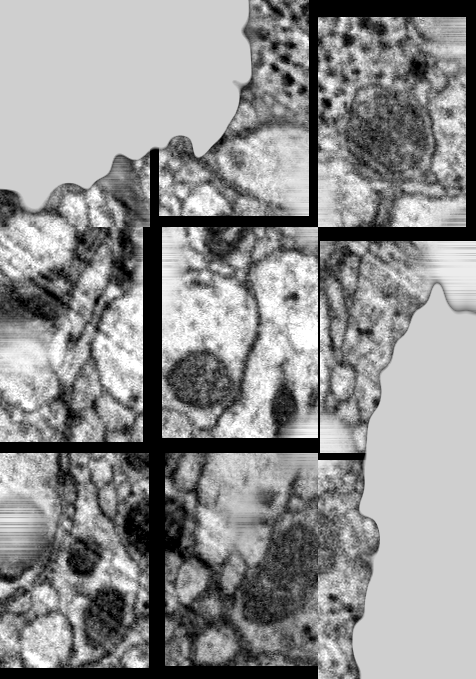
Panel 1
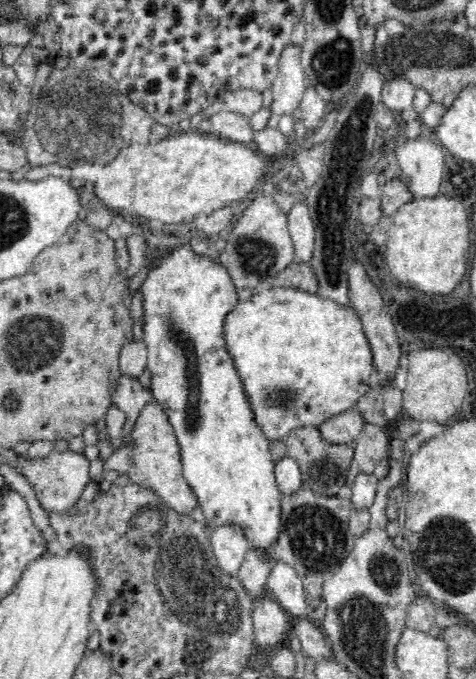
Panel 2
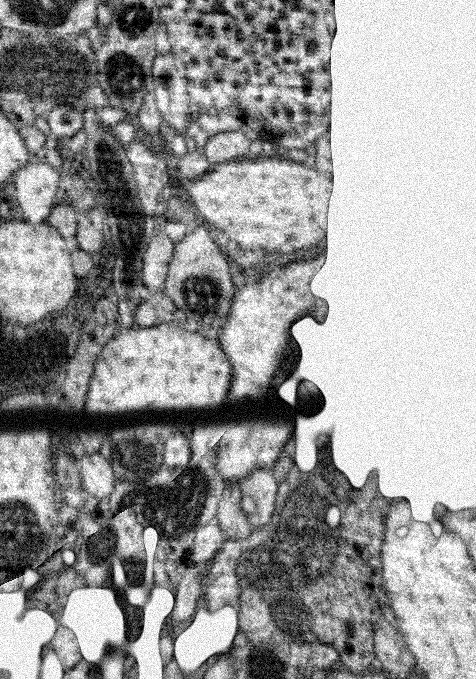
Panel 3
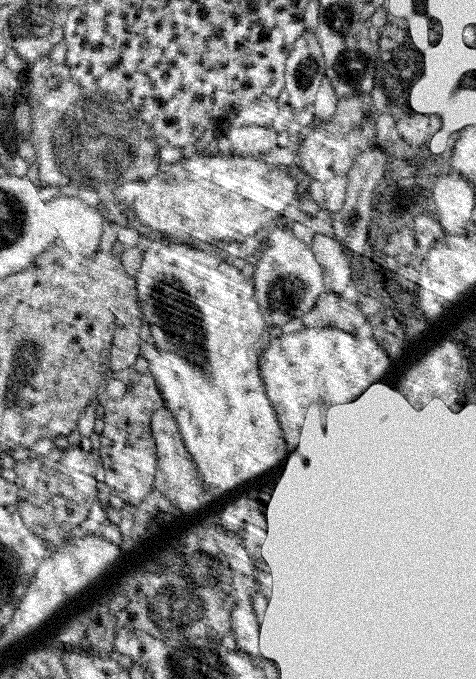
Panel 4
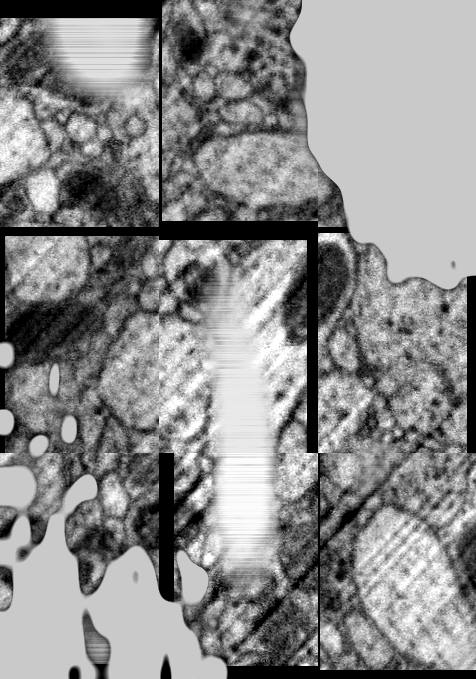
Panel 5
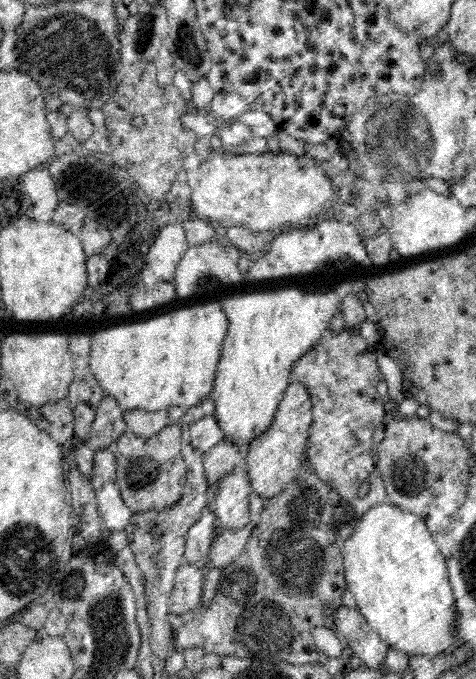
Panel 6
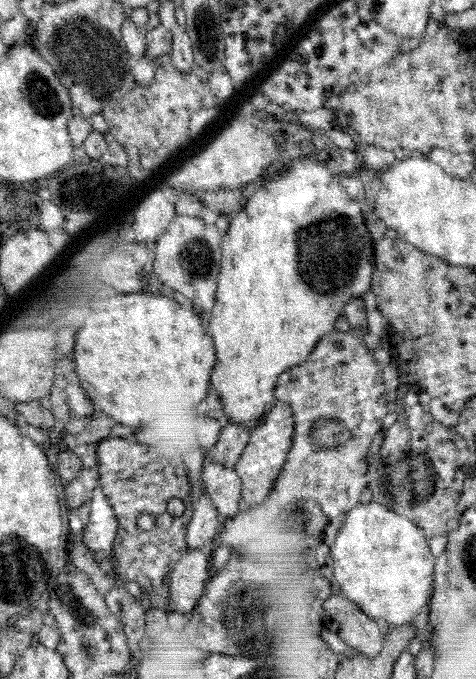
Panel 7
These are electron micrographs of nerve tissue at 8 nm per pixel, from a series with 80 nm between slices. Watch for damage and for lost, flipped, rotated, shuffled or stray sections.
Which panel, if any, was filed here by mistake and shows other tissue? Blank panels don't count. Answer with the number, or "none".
none

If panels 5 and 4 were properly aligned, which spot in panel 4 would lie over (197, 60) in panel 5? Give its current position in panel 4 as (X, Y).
(294, 82)

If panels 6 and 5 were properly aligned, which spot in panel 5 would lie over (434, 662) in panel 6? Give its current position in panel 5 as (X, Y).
(437, 656)

